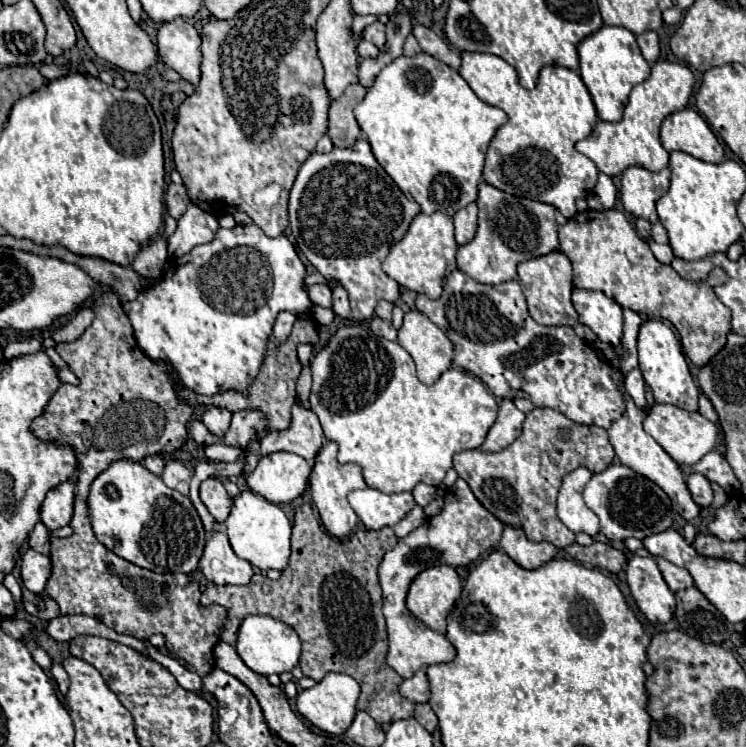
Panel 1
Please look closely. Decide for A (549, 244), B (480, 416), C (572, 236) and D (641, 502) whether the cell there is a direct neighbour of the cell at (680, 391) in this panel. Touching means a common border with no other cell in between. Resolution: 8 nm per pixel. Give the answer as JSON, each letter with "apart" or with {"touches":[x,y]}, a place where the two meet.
{"A":"apart","B":"apart","C":{"touches":[682,350]},"D":"apart"}

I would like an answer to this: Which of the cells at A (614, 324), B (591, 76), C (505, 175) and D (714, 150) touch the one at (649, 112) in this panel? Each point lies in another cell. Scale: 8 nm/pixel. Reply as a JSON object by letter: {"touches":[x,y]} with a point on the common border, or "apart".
{"A":"apart","B":{"touches":[628,98]},"C":{"touches":[584,153]},"D":{"touches":[660,128]}}

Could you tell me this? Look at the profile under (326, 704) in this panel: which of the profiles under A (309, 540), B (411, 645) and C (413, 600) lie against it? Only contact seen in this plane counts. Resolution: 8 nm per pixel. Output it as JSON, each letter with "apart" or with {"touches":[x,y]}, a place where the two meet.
{"A":{"touches":[351,677]},"B":"apart","C":"apart"}

